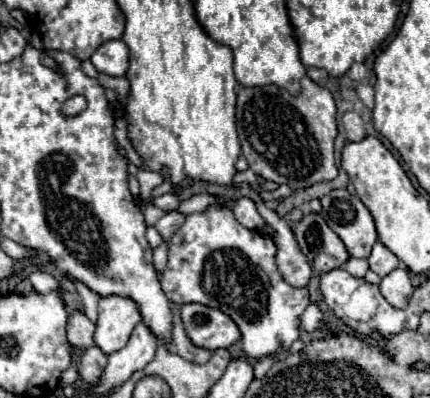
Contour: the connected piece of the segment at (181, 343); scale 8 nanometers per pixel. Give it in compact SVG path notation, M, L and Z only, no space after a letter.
M176 305L172 307L172 317L174 317L174 321L172 321L172 349L174 349L174 353L178 353L180 357L194 361L194 363L206 363L210 359L210 351L196 347L188 339L186 329L182 325L182 319L180 319L180 309Z

